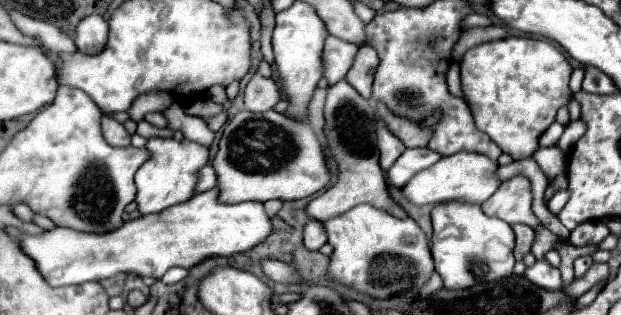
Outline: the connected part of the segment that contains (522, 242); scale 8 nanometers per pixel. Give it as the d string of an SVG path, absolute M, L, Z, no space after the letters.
M513 224L515 232L515 258L523 260L523 254L527 254L527 244L533 244L533 228L525 224Z

